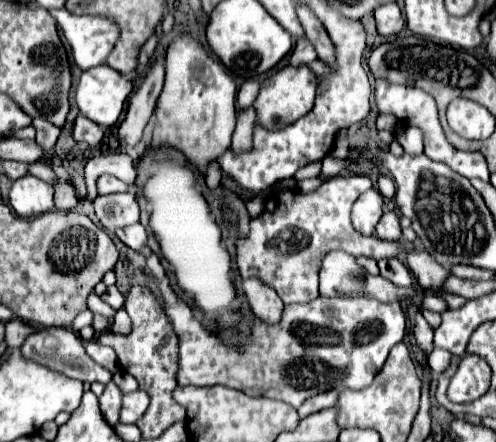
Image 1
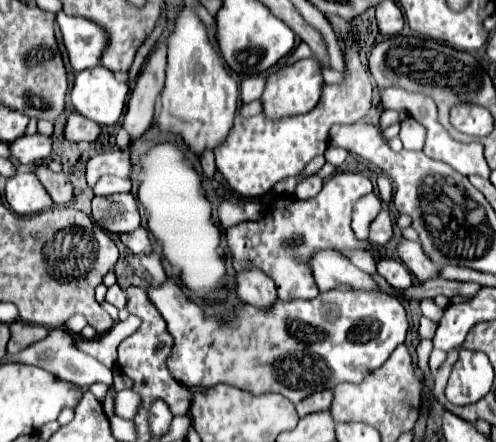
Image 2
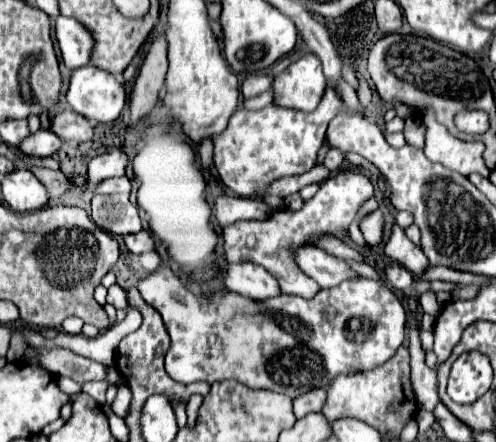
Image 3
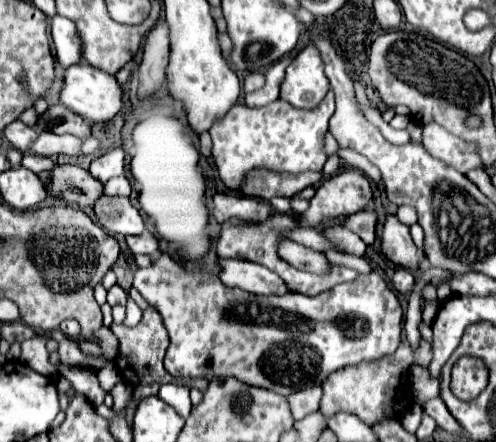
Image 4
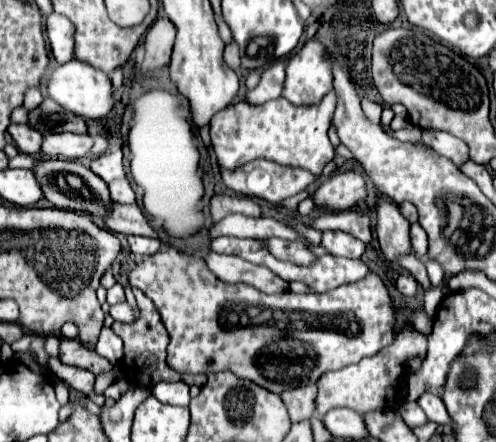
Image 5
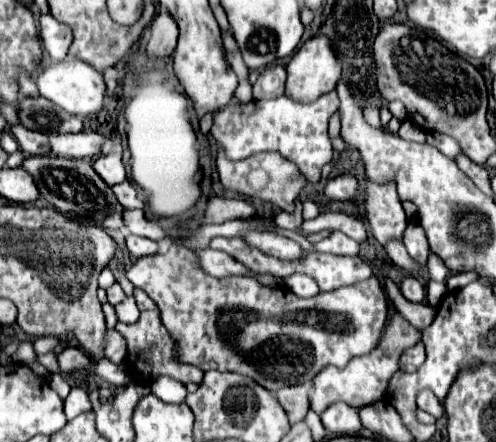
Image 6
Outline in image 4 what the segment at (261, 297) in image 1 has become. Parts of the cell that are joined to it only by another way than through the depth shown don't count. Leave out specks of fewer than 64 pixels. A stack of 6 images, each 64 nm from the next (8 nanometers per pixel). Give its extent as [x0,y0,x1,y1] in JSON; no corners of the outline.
[218,258,288,294]

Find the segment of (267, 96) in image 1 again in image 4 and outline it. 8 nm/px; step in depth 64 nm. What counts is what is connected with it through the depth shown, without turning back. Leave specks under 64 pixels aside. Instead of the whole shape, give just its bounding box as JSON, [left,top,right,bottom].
[280,44,330,108]

